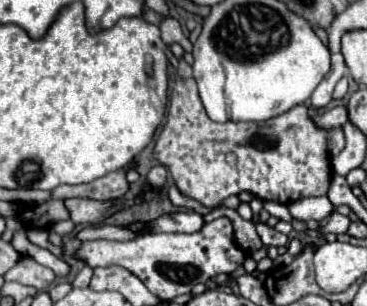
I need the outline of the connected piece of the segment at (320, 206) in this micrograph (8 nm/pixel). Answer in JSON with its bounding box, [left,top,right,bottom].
[289,196,333,220]

